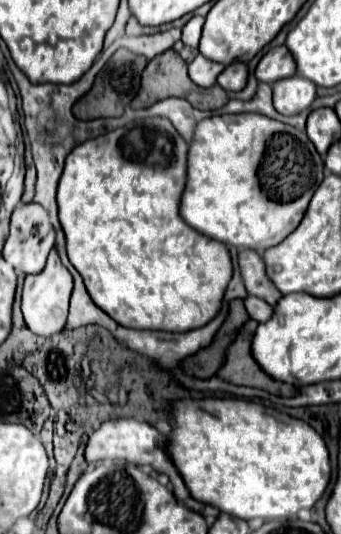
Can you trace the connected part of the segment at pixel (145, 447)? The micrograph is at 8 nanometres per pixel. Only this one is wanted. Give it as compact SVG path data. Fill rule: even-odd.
M110 419L110 421L104 421L88 439L86 443L86 451L84 451L84 459L88 463L94 463L94 461L100 461L100 459L124 459L128 463L134 463L134 465L150 465L154 467L158 473L166 473L172 487L174 487L174 495L178 497L178 501L182 501L188 509L194 509L194 511L202 511L204 509L204 503L192 499L192 495L188 493L182 477L178 475L176 467L172 465L170 457L166 455L164 451L166 447L166 437L162 433L158 433L152 425L144 423L144 421L138 421L138 419Z

